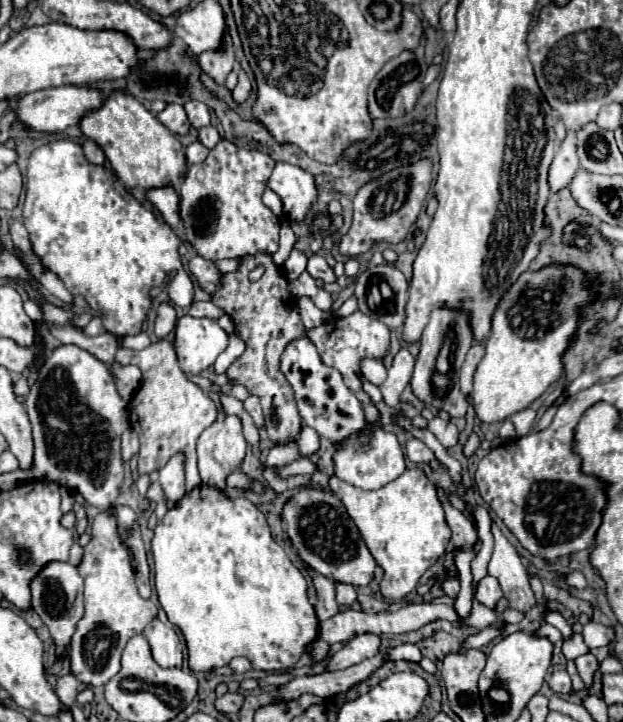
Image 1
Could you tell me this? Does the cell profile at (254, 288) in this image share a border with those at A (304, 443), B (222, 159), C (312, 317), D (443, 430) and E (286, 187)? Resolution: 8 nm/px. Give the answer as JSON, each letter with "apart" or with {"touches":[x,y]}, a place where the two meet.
{"A":{"touches":[300,433]},"B":{"touches":[254,254]},"C":{"touches":[299,314]},"D":"apart","E":"apart"}

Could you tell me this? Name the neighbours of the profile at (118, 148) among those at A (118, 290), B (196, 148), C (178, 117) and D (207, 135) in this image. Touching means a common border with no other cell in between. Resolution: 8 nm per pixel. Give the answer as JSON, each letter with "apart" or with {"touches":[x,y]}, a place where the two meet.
{"A":{"touches":[118,178]},"B":{"touches":[185,156]},"C":{"touches":[166,127]},"D":"apart"}

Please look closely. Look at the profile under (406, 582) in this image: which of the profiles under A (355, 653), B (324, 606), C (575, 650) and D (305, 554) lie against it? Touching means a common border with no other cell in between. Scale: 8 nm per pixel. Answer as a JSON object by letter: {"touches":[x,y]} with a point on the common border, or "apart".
{"A":"apart","B":"apart","C":"apart","D":{"touches":[354,524]}}

